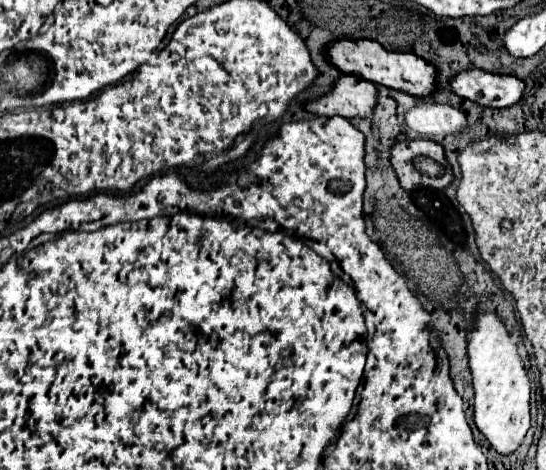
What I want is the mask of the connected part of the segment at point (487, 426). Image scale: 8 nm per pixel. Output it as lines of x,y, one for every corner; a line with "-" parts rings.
478,306
478,320
468,332
468,366
474,384
474,422
500,454
512,454
530,428
530,382
520,362
516,342
500,318

